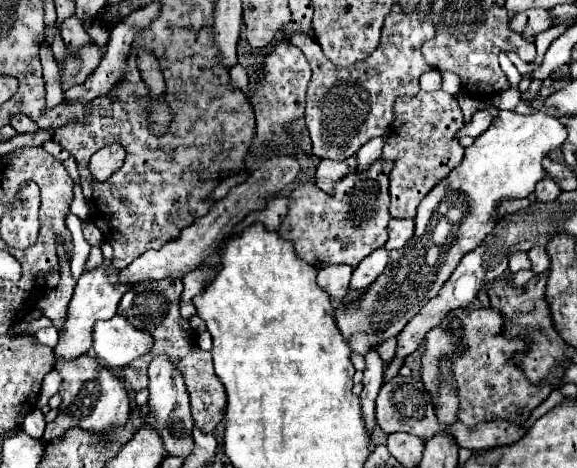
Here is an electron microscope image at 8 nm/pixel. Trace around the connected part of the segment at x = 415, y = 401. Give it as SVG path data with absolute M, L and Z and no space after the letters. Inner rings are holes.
M396 375L394 379L382 385L376 399L376 421L386 435L396 431L406 431L422 439L428 439L440 431L440 423L436 421L430 393L424 389L422 381L416 381L412 377L402 377L402 375Z

